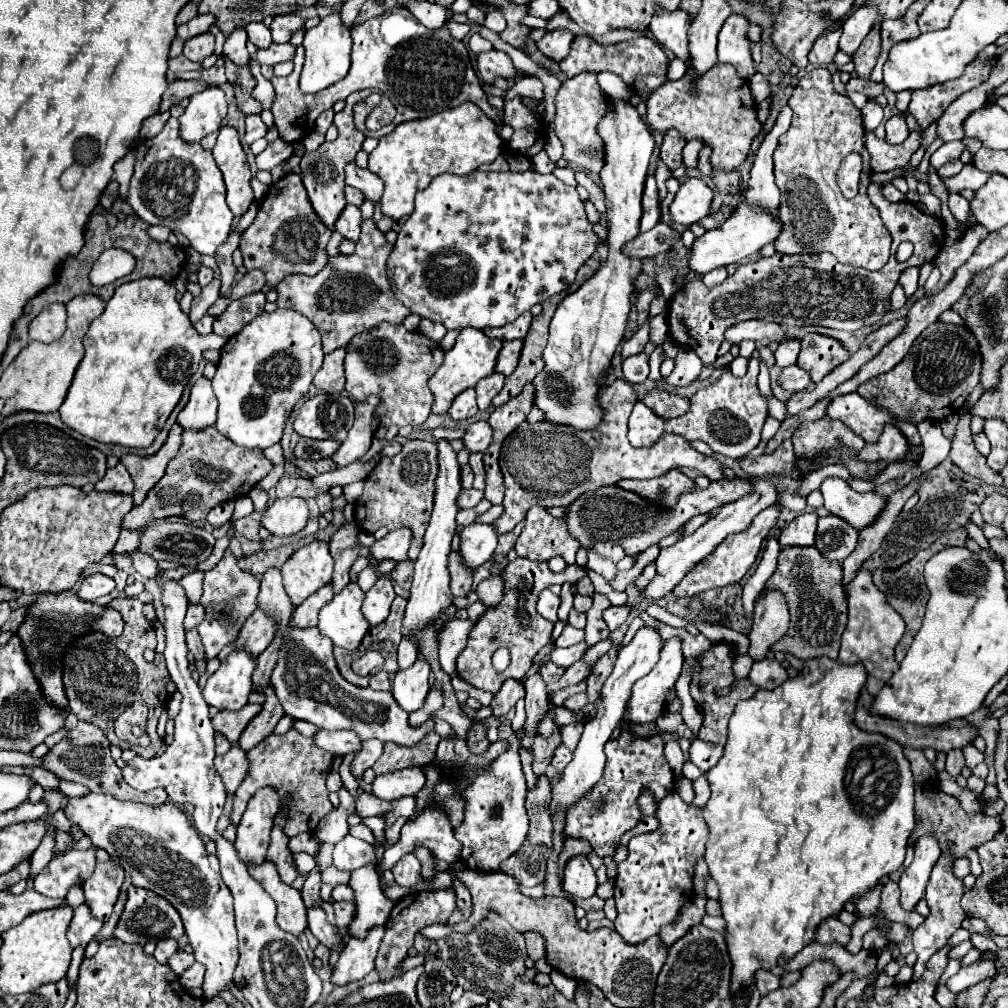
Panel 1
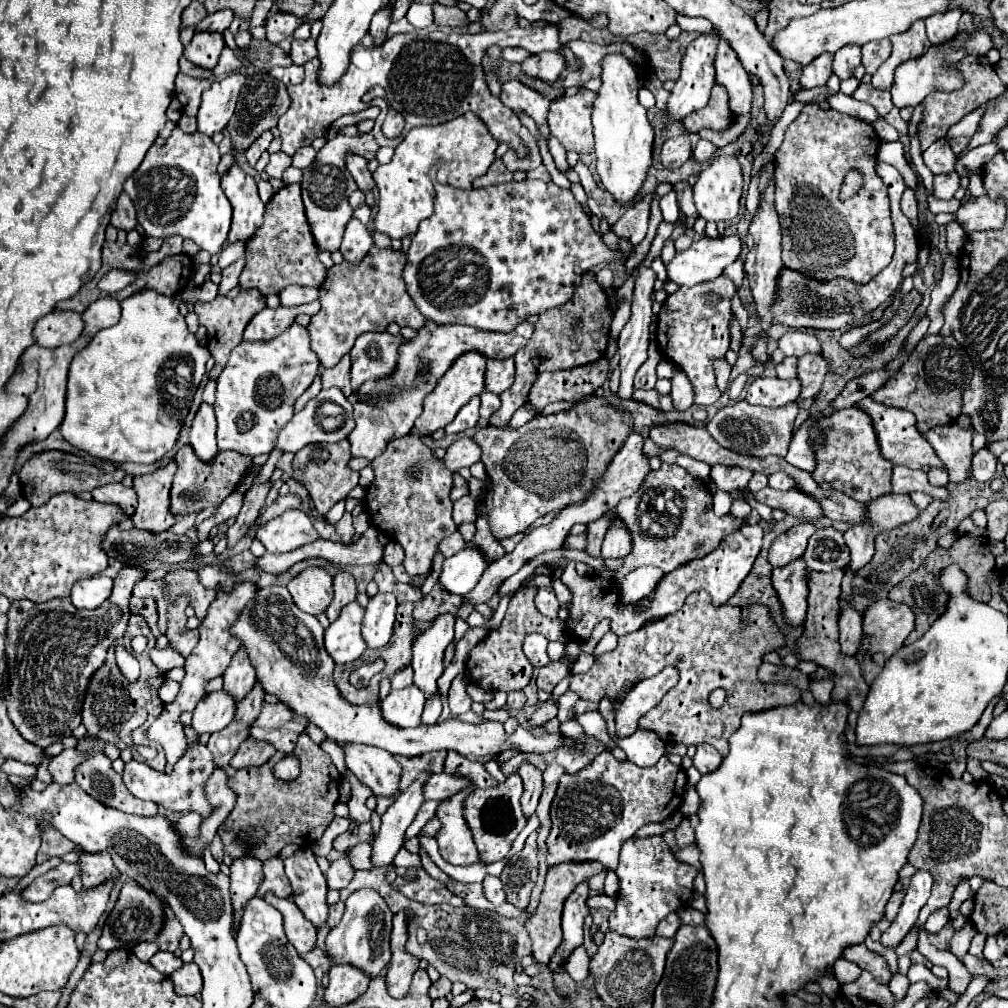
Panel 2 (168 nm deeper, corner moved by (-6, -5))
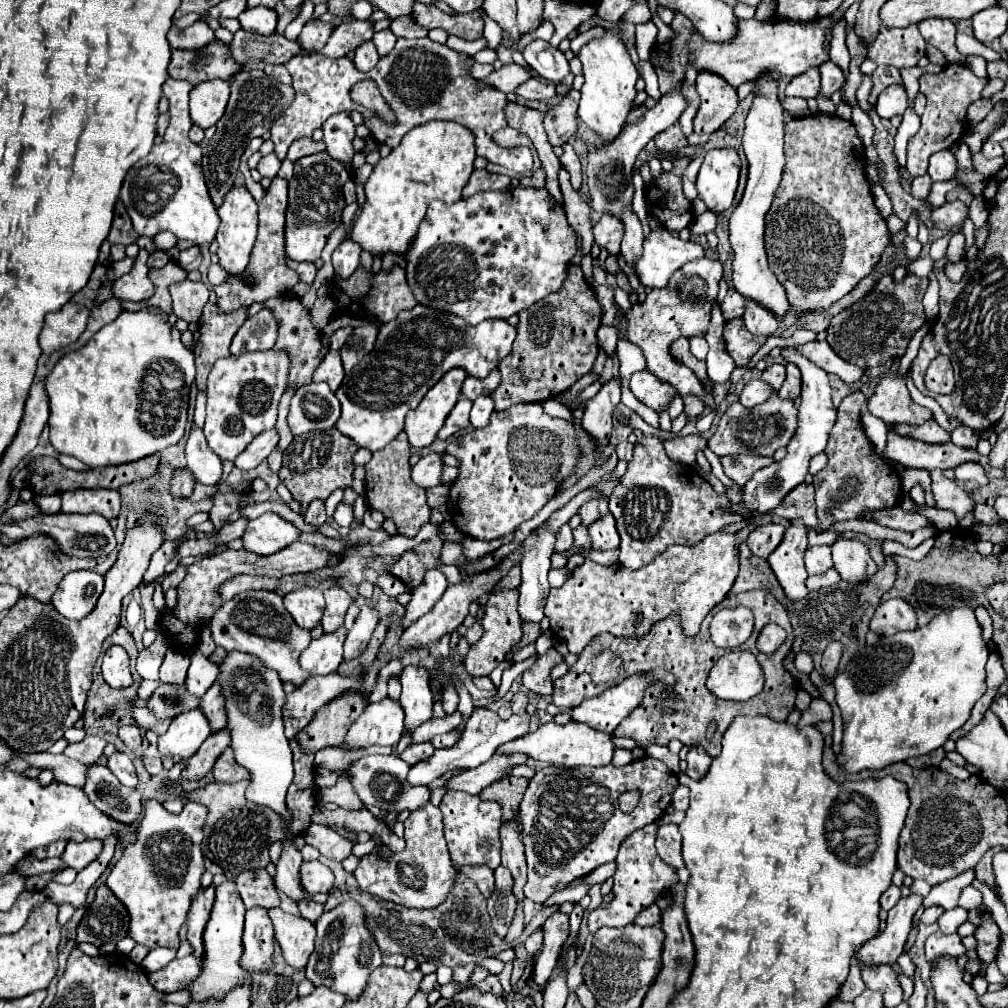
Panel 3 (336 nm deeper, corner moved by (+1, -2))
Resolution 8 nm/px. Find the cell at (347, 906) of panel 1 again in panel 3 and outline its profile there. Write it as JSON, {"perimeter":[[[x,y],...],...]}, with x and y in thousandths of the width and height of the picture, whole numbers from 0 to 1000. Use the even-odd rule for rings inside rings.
{"perimeter":[[[311,893],[297,895],[295,899],[297,899],[299,909],[301,909],[301,911],[305,911],[305,913],[309,913],[309,915],[313,915],[313,913],[320,907],[320,897],[314,897],[314,895],[311,895]]]}

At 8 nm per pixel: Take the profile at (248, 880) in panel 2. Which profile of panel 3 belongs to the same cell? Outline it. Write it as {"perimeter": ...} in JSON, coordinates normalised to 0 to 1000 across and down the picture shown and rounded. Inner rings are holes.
{"perimeter":[[[225,873],[223,877],[215,879],[213,897],[207,909],[207,915],[203,919],[201,937],[203,937],[203,950],[197,962],[197,968],[191,974],[186,974],[182,982],[188,984],[189,994],[205,994],[205,992],[219,992],[227,982],[239,978],[249,968],[239,962],[237,950],[239,950],[239,927],[241,927],[241,911],[243,911],[243,899],[235,887],[235,879],[231,873]]]}

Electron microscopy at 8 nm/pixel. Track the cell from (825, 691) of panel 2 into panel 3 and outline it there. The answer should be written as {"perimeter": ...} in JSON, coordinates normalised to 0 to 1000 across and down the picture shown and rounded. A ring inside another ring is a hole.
{"perimeter":[[[816,692],[805,696],[803,704],[799,704],[797,710],[795,710],[795,714],[791,716],[791,722],[795,724],[795,722],[805,720],[805,718],[811,718],[814,714],[824,714],[824,700]]]}

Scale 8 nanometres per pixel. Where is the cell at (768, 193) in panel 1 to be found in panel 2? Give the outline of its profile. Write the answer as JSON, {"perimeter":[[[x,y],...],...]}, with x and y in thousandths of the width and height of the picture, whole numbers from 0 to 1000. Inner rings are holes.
{"perimeter":[[[762,184],[762,188],[758,188],[758,195],[754,195],[752,207],[744,219],[744,233],[748,237],[746,247],[740,253],[738,259],[738,269],[742,271],[744,277],[744,285],[746,285],[746,293],[750,299],[750,307],[752,313],[756,316],[756,326],[762,326],[766,320],[766,313],[764,313],[764,303],[768,299],[768,289],[770,289],[770,277],[772,271],[776,267],[776,257],[774,257],[774,239],[776,239],[776,231],[774,231],[774,219],[772,219],[772,211],[768,207],[768,184]]]}

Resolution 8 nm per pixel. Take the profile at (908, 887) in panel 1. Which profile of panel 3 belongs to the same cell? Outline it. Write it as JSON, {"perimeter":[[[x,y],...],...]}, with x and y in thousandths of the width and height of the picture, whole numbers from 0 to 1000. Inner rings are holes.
{"perimeter":[[[904,887],[902,891],[894,891],[890,899],[882,903],[880,919],[876,925],[872,925],[870,931],[856,937],[850,944],[850,952],[854,956],[862,958],[874,958],[874,956],[888,956],[890,950],[896,944],[900,927],[904,923],[904,913],[910,901],[914,899],[916,891],[912,887]]]}

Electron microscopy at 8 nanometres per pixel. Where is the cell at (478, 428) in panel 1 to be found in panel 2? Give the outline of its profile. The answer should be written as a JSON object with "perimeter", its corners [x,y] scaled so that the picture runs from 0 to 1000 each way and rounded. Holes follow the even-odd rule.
{"perimeter":[[[468,434],[452,436],[444,443],[444,449],[440,453],[442,463],[448,465],[450,469],[454,469],[458,463],[466,463],[474,457],[476,457],[476,443],[472,441],[472,438],[468,438]]]}

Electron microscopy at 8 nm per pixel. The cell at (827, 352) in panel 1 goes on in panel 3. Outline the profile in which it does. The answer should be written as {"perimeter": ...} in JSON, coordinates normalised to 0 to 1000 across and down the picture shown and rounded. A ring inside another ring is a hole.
{"perimeter":[[[781,361],[781,375],[775,383],[775,387],[771,389],[775,395],[781,395],[781,397],[789,397],[795,389],[795,369],[791,363],[787,361]]]}

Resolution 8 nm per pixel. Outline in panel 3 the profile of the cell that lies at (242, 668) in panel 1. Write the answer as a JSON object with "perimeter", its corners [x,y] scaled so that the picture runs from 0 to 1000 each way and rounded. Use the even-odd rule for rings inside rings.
{"perimeter":[[[199,704],[184,706],[168,718],[168,724],[164,728],[158,730],[158,748],[170,752],[188,752],[197,744],[207,728],[207,716]]]}

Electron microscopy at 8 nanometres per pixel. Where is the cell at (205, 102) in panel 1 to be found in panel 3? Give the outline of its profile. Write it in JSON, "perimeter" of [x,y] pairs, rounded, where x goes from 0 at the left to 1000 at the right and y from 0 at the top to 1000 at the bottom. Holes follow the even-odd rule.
{"perimeter":[[[207,79],[193,85],[188,93],[188,111],[197,127],[211,125],[223,111],[227,99],[227,81]]]}

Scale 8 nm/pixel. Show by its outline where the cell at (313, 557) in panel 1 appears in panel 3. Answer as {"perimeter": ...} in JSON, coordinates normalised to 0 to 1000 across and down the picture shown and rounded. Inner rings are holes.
{"perimeter":[[[307,581],[285,589],[281,593],[281,599],[285,607],[291,611],[291,615],[303,625],[311,625],[318,617],[320,603],[322,603],[320,587],[311,585]]]}

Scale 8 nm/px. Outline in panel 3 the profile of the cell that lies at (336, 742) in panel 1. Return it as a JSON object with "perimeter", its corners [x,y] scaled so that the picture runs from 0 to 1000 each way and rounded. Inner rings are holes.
{"perimeter":[[[394,748],[362,750],[362,752],[356,752],[354,756],[350,756],[348,778],[350,778],[352,786],[356,788],[356,792],[366,800],[374,800],[380,806],[392,806],[392,808],[398,808],[402,804],[410,806],[426,796],[428,782],[426,780],[406,780],[406,774],[404,774],[406,762],[408,760],[404,756],[400,756]]]}

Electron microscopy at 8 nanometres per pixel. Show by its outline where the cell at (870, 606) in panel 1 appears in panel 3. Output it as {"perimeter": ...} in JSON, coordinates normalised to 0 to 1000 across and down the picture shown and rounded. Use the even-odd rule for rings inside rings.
{"perimeter":[[[894,593],[874,597],[864,615],[864,625],[870,627],[872,631],[884,631],[888,627],[908,625],[908,623],[910,623],[910,609]]]}

